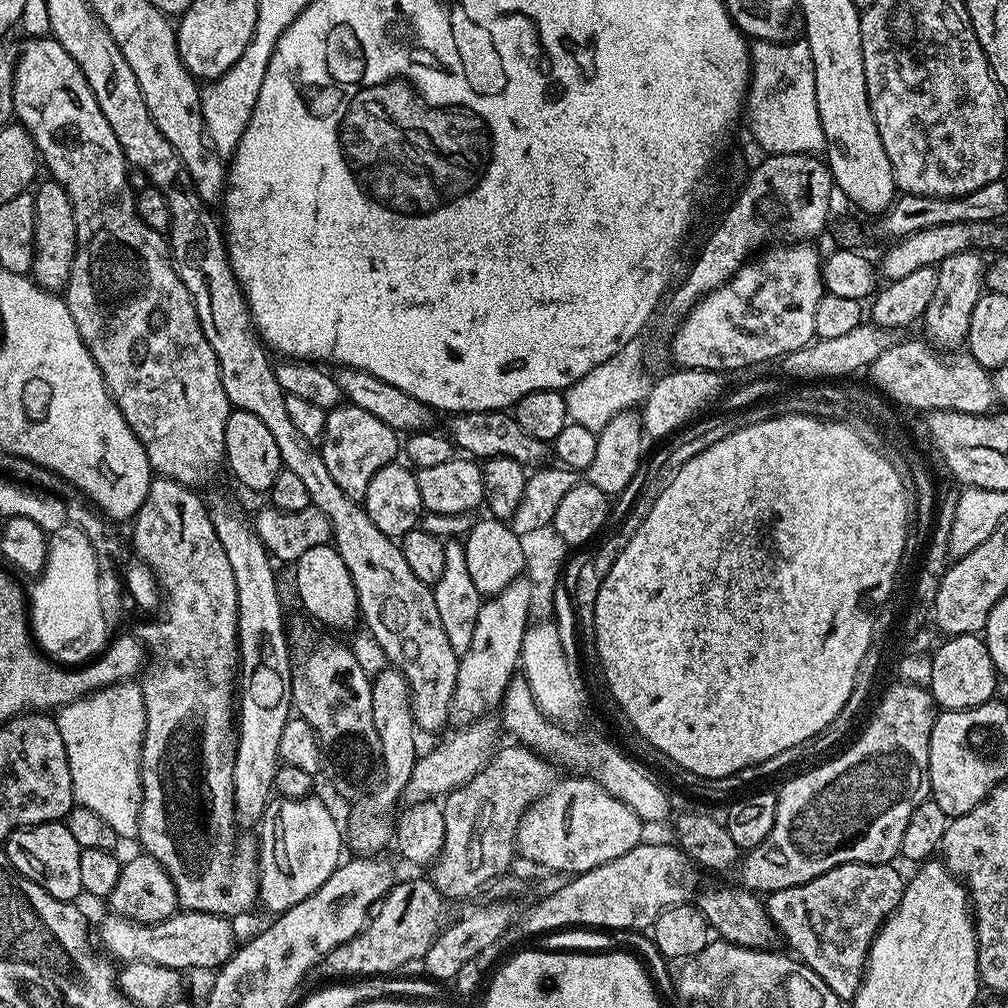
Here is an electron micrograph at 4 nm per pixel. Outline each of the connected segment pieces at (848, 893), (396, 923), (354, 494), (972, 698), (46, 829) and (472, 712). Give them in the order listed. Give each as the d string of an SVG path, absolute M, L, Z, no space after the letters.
M843 864L834 870L826 870L826 874L805 884L767 893L766 907L777 933L793 948L795 959L814 970L814 974L818 974L818 978L822 978L840 1000L851 1002L864 979L868 947L899 901L898 890L876 890L876 878L868 878L866 864Z
M431 879L393 883L371 913L363 930L350 938L350 942L342 942L342 946L330 950L330 954L323 958L322 969L326 975L332 976L328 978L363 978L392 974L399 969L396 968L399 964L419 961L436 940L438 925L441 923L440 911L444 904L445 897L432 885Z
M344 402L328 413L324 435L318 447L320 457L326 462L326 470L330 470L330 478L342 486L342 494L360 502L370 486L370 478L374 478L382 466L397 459L402 444L396 431L386 426L386 422L378 422L374 414L366 414L366 410Z
M973 634L970 636L950 636L943 641L945 644L937 650L936 653L931 653L930 659L932 665L930 666L930 678L927 682L927 687L930 689L932 696L936 699L937 705L941 709L953 712L954 710L966 710L967 708L973 708L974 706L982 706L986 701L993 699L997 695L996 693L996 680L998 681L998 673L994 662L990 658L990 650L984 645L983 639L979 635Z
M67 823L35 824L29 828L19 828L8 835L2 848L17 872L42 886L42 890L46 890L54 898L72 902L77 899L76 895L81 895L82 878L78 863L81 848L78 842L74 842Z
M525 578L510 582L497 596L487 597L478 610L470 646L459 653L458 676L448 711L453 725L463 726L479 720L491 704L499 705L508 683L517 671L520 647L530 627L530 582Z

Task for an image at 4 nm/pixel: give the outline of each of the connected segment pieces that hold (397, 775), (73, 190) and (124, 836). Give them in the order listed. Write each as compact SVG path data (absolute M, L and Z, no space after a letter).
M384 666L380 673L371 677L372 709L374 710L374 730L378 730L378 742L382 742L382 762L384 774L380 783L351 805L352 813L346 824L346 844L353 848L355 855L360 858L372 858L384 847L389 847L394 836L394 822L388 812L396 804L396 799L405 795L410 774L418 759L416 752L416 736L418 729L412 718L412 698L408 691L406 678L397 668Z
M28 38L23 42L25 43L24 48L22 44L14 70L14 106L16 107L14 116L20 124L27 128L35 140L39 159L45 169L48 167L47 175L64 187L66 194L70 194L70 202L74 206L76 257L72 263L72 273L66 289L68 309L74 318L74 326L78 326L78 332L82 334L82 342L86 342L90 354L100 368L104 385L108 387L112 400L118 406L118 410L122 410L122 418L126 418L130 430L134 430L138 442L142 442L153 473L165 480L185 484L187 488L199 489L199 484L206 483L225 463L224 431L226 430L228 415L234 411L226 398L226 390L222 390L222 374L218 366L218 358L214 354L214 346L210 346L210 342L206 342L206 334L202 334L202 326L198 322L198 310L194 310L190 290L186 290L182 278L176 273L176 266L172 263L172 254L167 239L150 226L146 226L146 222L142 222L140 212L136 209L137 193L133 192L132 183L128 181L130 171L128 159L124 157L124 151L122 146L118 144L118 138L114 138L114 130L110 130L110 122L106 122L106 114L102 114L102 110L94 98L94 90L90 90L90 82L86 82L86 74L82 74L78 62L74 62L74 58L70 58L70 54L66 54L66 50L62 50L62 46L57 40Z
M121 680L118 684L111 684L109 688L101 688L99 692L83 696L73 704L65 704L55 713L54 719L58 726L58 734L62 734L62 742L66 746L66 758L70 762L73 801L81 808L94 810L94 814L98 814L102 822L108 823L110 830L114 830L114 834L121 841L135 841L140 835L140 755L146 730L146 706L139 683Z

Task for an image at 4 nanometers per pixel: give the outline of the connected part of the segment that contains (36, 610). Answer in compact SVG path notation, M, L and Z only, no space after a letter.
M80 564L76 572L72 572L72 568L68 568L68 572L46 572L46 578L33 578L22 587L30 605L30 628L35 643L55 663L80 666L95 660L108 647L110 637L104 633L100 618L96 568Z

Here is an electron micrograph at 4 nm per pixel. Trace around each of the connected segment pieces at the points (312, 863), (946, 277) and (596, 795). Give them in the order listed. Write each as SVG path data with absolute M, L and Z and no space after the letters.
M316 794L303 796L301 800L276 798L264 809L259 821L260 844L258 859L260 862L261 905L279 914L290 910L310 894L314 894L330 878L335 868L342 863L342 828L336 825L332 812L316 797Z
M976 250L950 254L950 258L938 265L938 290L934 290L934 298L930 298L930 306L926 306L922 317L922 325L928 331L927 339L937 349L956 350L967 341L970 314L974 314L978 298L986 291L986 260L980 256L983 255Z
M576 774L568 779L572 780L561 779L559 782L553 784L552 788L546 794L542 794L534 801L534 803L528 805L527 810L522 814L522 818L517 820L516 852L519 853L519 855L524 855L526 859L533 860L534 863L541 864L542 867L549 868L552 872L579 874L581 872L589 872L590 870L594 870L594 866L602 866L614 858L622 858L622 854L626 854L626 850L634 850L634 846L638 846L642 843L643 836L640 835L646 831L646 825L644 821L638 818L638 814L634 814L634 810L630 810L630 806L622 806L622 802L618 802L618 798L614 798L614 794L606 794L606 790L601 784L583 774Z

